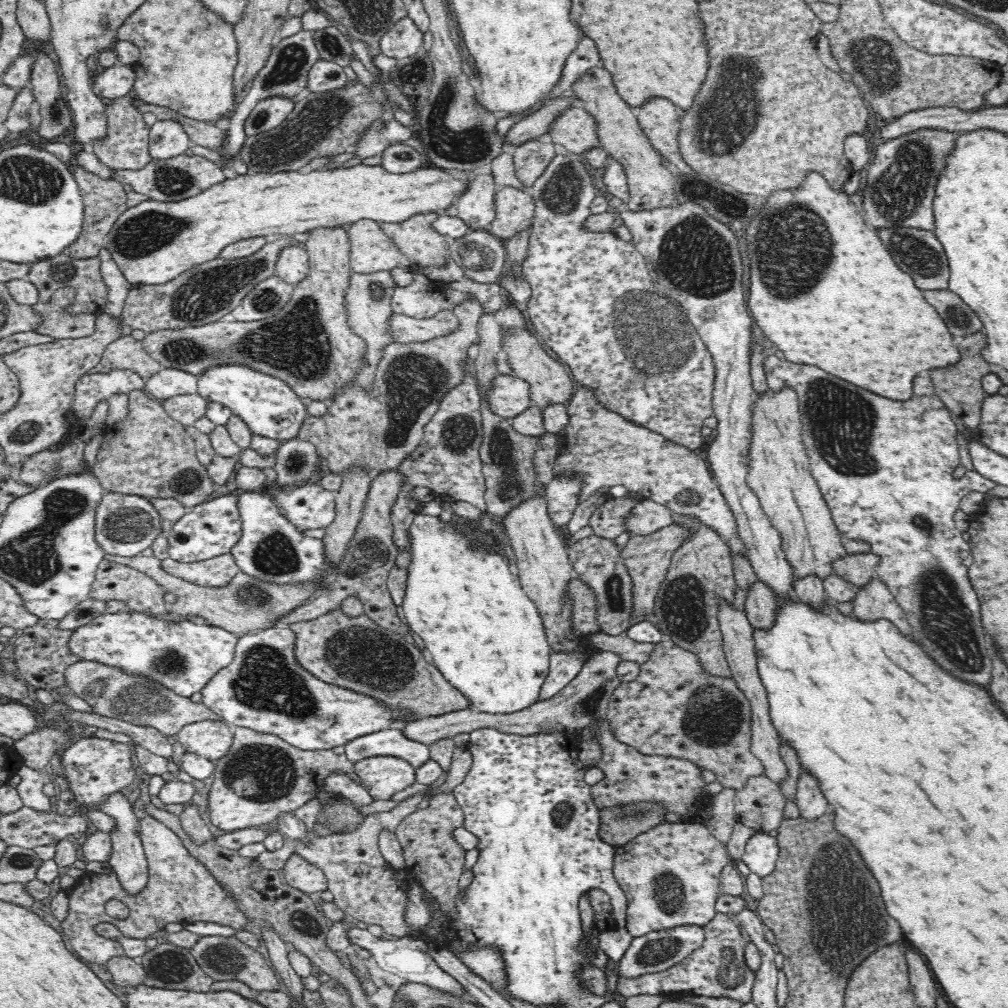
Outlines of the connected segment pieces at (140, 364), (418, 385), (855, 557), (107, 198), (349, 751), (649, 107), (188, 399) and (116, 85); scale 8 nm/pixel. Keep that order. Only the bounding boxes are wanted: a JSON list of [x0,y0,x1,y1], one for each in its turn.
[[89,335,163,380],[296,301,483,476],[833,552,879,588],[66,165,129,258],[345,725,431,770],[632,97,693,174],[161,393,206,427],[93,64,135,100]]

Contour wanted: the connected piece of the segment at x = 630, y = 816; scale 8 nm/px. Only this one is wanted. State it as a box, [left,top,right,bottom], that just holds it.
[598,800,666,847]

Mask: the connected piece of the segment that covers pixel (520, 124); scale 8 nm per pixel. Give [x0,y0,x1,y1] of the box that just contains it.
[504,97,572,145]

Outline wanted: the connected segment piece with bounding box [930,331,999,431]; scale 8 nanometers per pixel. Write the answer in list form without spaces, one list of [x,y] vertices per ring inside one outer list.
[[[982,331],[966,334],[966,336],[954,337],[953,343],[960,353],[960,360],[944,366],[930,370],[934,390],[938,398],[947,406],[947,408],[956,416],[962,418],[966,427],[976,430],[981,421],[981,406],[986,392],[983,389],[981,380],[986,372],[995,372],[999,367],[982,356],[982,351],[986,347],[986,335]]]

